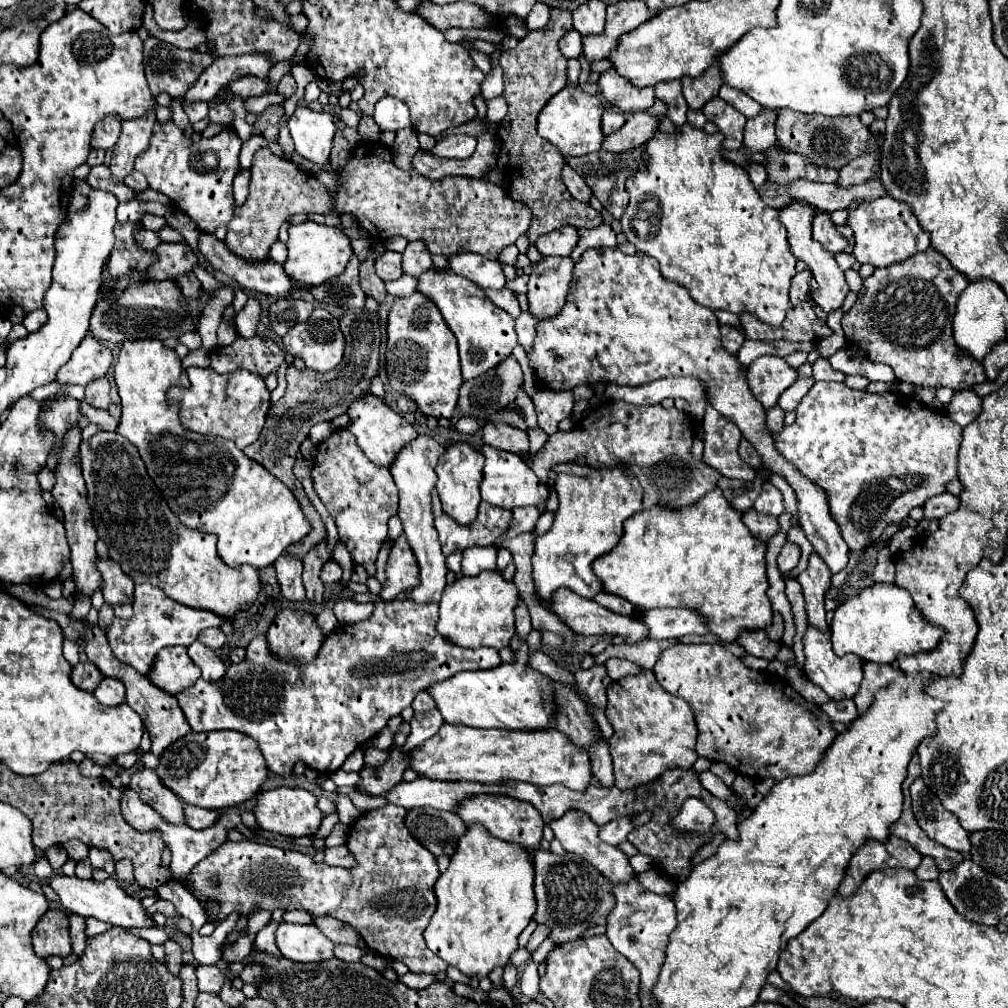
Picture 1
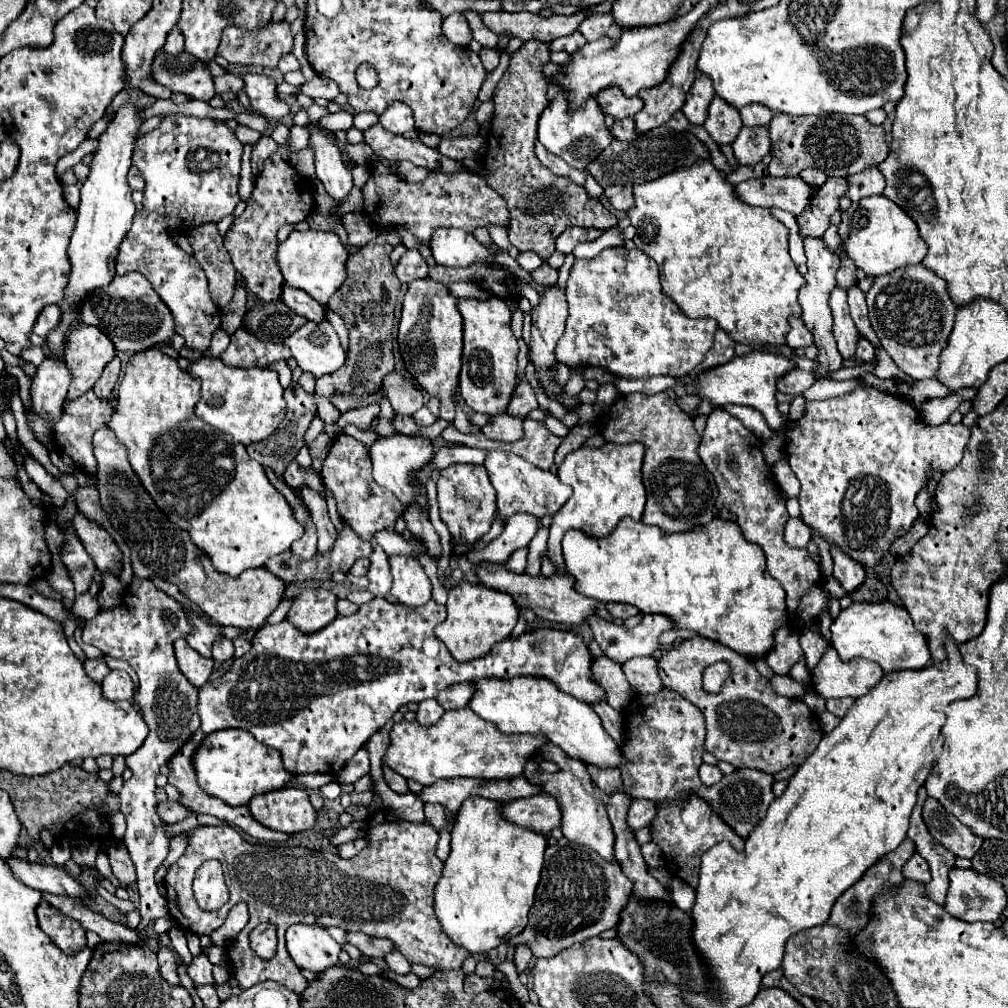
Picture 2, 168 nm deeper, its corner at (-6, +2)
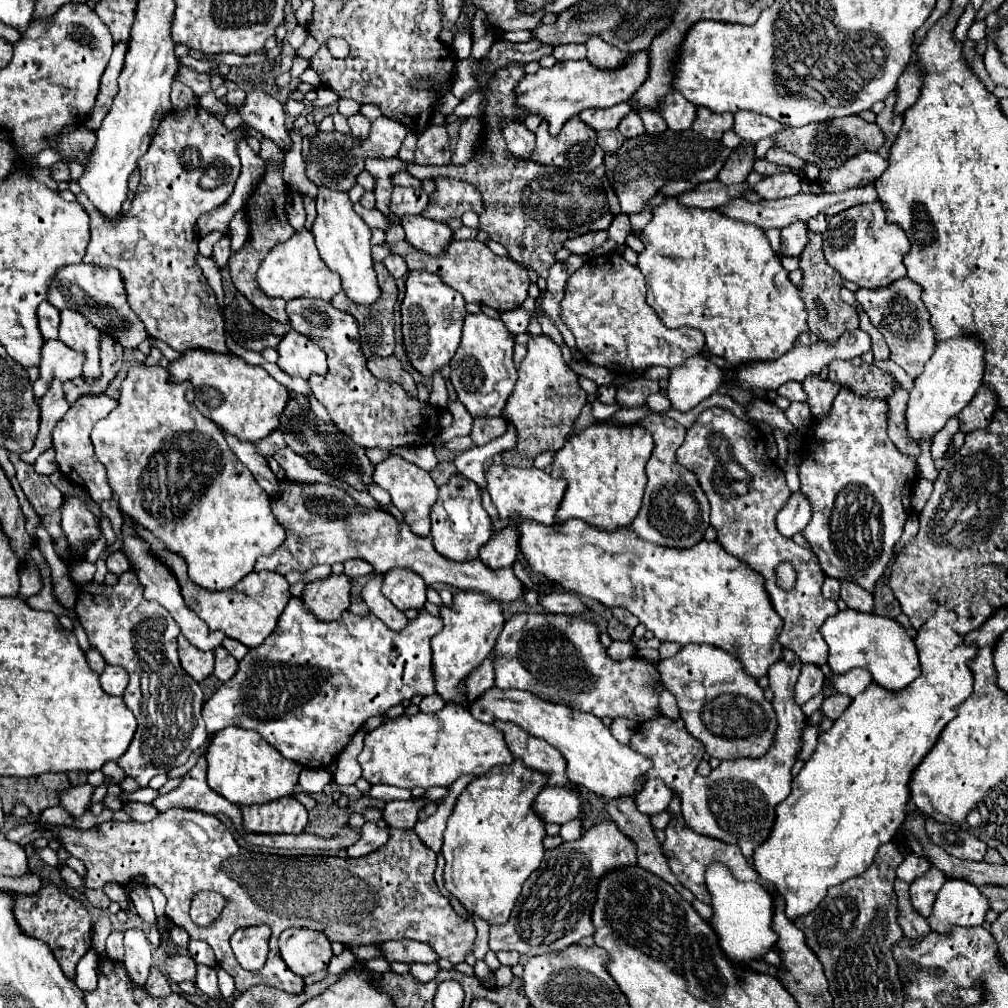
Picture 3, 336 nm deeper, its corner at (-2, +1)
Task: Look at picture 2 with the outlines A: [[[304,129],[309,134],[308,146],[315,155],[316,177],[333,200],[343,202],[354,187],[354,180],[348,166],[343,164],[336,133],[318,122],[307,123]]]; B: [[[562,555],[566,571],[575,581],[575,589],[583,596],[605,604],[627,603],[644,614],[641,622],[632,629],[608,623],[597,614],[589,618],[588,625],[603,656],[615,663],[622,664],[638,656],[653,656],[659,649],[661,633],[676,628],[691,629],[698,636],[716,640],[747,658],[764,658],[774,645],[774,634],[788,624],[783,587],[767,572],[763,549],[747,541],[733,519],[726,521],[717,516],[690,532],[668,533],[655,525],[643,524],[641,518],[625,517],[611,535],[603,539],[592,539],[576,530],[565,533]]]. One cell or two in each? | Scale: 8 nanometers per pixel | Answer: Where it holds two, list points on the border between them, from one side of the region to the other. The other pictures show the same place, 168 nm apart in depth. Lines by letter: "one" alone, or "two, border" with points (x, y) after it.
A: one
B: two, border (644, 614), (646, 612), (658, 612), (665, 615), (676, 627)

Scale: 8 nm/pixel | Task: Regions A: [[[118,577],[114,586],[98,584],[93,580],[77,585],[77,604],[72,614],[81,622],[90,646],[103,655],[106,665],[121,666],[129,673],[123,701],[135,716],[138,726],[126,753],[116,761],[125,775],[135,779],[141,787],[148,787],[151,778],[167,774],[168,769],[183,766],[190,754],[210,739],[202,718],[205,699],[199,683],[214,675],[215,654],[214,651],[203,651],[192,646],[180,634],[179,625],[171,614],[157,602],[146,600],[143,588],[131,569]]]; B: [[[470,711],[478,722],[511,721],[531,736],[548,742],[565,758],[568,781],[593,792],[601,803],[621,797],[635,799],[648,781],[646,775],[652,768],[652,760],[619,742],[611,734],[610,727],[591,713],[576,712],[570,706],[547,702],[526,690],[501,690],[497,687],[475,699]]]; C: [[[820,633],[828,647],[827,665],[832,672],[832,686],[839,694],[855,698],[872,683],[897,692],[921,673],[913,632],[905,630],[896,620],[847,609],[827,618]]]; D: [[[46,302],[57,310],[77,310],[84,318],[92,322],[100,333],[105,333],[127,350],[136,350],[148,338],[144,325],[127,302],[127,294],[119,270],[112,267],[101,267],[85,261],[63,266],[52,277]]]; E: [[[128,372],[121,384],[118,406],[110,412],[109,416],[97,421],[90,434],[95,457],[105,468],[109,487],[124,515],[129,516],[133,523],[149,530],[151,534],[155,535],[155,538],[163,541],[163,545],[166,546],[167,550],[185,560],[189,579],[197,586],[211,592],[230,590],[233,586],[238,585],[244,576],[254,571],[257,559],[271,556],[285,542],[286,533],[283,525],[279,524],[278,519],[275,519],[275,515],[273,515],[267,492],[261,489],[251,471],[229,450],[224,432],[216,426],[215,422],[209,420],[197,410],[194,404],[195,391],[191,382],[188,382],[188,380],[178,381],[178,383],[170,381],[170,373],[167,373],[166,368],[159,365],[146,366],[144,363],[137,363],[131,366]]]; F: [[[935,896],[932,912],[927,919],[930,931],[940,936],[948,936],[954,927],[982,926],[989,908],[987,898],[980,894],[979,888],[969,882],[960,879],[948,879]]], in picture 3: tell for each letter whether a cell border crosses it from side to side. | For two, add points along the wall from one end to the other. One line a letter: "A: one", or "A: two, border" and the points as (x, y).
A: two, border (179, 632), (176, 637), (179, 663), (198, 683)
B: one
C: two, border (832, 674), (841, 674), (854, 667), (862, 667), (870, 674), (872, 682)
D: one
E: one
F: one

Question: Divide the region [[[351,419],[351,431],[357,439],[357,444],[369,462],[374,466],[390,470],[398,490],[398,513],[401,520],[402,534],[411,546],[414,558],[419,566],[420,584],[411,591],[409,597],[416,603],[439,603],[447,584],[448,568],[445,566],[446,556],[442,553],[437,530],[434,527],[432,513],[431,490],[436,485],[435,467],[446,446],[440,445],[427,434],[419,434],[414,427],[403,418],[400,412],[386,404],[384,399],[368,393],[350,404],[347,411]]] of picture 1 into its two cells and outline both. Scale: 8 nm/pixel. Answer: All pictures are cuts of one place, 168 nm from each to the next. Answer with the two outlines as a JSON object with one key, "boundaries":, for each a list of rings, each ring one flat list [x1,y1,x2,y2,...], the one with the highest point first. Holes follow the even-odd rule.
{"boundaries":[[[371,392,350,404,347,415,351,419,348,431,355,435,357,444,365,453,366,458,369,459,369,462,374,463,374,466,382,467,384,470,390,470,400,451,418,437,417,431,403,418,400,412,388,406,384,399,372,395]],[[419,434,414,442,409,442,404,450,396,457,396,462,390,468,391,476,398,490,398,513,401,520,402,534,405,534,407,543,411,546,414,558,419,566,420,584,411,591,409,597,416,603,439,603,447,584,448,568,445,566,446,556,442,553,437,530,434,527,432,513,431,490,436,485,435,467,441,455,444,455,445,445,440,445,427,434]]]}

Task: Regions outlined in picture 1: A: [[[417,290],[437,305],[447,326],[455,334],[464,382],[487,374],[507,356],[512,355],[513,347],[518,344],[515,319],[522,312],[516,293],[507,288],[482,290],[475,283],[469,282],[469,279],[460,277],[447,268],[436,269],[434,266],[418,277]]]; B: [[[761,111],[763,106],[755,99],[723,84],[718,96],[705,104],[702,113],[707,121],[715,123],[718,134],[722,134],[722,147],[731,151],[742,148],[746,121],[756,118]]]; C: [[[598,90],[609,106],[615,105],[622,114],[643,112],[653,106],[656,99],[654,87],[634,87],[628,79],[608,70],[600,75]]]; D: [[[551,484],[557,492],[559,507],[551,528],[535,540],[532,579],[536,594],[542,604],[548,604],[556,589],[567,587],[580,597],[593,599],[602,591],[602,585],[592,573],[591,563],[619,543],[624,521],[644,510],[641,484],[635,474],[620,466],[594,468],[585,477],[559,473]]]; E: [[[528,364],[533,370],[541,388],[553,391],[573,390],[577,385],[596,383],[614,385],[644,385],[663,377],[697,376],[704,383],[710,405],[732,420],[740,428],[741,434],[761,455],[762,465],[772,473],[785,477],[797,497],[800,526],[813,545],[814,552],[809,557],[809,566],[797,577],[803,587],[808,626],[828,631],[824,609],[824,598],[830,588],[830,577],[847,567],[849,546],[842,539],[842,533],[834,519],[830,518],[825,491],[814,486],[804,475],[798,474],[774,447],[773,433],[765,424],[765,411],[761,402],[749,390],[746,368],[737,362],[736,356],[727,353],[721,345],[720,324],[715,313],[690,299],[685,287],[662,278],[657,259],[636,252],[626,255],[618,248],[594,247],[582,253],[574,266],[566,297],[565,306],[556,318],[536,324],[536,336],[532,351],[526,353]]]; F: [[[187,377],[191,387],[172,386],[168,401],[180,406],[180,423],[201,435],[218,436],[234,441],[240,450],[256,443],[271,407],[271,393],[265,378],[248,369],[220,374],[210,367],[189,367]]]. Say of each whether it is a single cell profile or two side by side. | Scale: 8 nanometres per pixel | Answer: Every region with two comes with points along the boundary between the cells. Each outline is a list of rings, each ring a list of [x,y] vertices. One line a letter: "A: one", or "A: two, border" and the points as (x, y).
A: two, border (483, 290), (482, 292), (489, 299), (514, 319)
B: two, border (718, 96), (731, 104), (747, 120)
C: one
D: one
E: two, border (813, 552), (824, 562), (831, 574)
F: one

